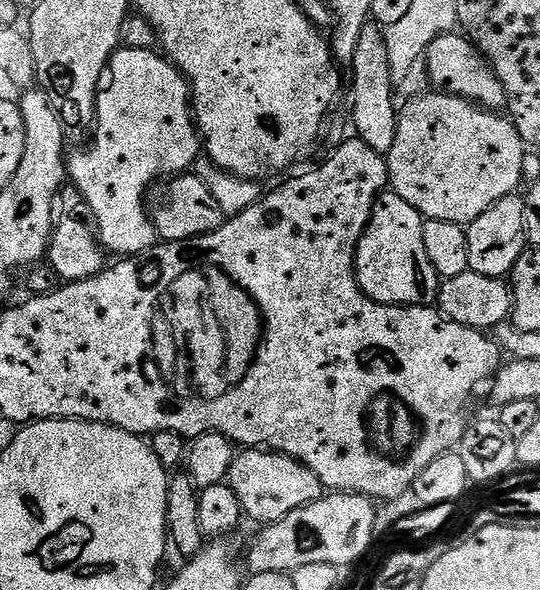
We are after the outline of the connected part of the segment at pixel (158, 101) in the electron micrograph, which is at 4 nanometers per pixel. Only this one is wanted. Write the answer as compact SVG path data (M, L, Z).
M118 47L109 59L109 67L97 87L97 137L86 152L68 157L67 176L81 191L93 215L95 235L104 251L117 258L136 258L140 252L158 243L159 237L147 211L147 193L154 184L185 174L203 152L203 141L197 131L189 81L160 51Z

